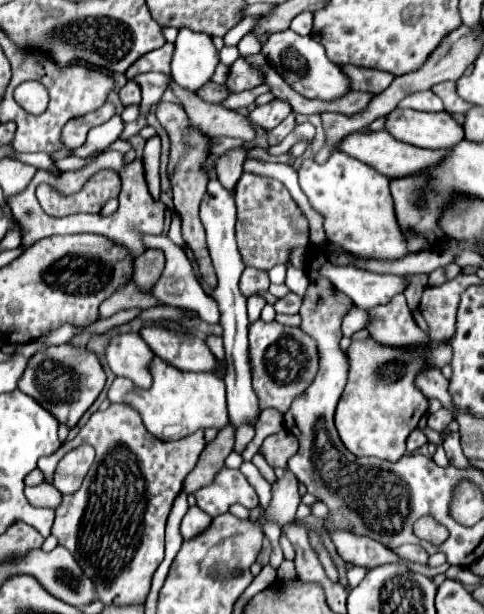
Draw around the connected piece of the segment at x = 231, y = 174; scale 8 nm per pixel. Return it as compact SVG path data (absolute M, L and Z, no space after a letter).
M234 148L228 154L220 156L216 162L216 172L218 172L218 180L220 184L234 196L234 188L242 176L242 164L244 164L244 156L246 150L244 148Z

